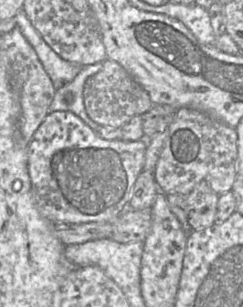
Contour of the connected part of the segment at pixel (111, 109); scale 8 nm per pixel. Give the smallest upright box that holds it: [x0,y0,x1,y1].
[85,58,154,128]

